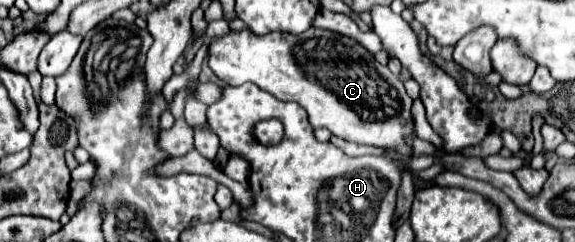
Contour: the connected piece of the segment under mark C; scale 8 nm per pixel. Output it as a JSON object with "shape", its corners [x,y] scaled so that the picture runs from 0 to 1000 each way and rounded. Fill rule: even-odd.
{"shape":[[[437,128],[398,136],[391,153],[367,169],[363,277],[395,351],[423,351],[426,335],[437,335],[485,417],[520,426],[534,459],[537,508],[544,525],[569,525],[583,566],[628,599],[666,607],[694,640],[718,649],[718,607],[708,599],[704,583],[708,558],[722,558],[722,508],[715,475],[718,409],[704,384],[704,360],[694,335],[694,318],[683,310],[673,269],[652,252],[652,236],[624,169],[579,128],[558,128],[558,136],[569,136],[569,161],[551,153],[551,128],[548,128],[548,161],[520,161],[482,128],[457,153],[447,153]]]}

